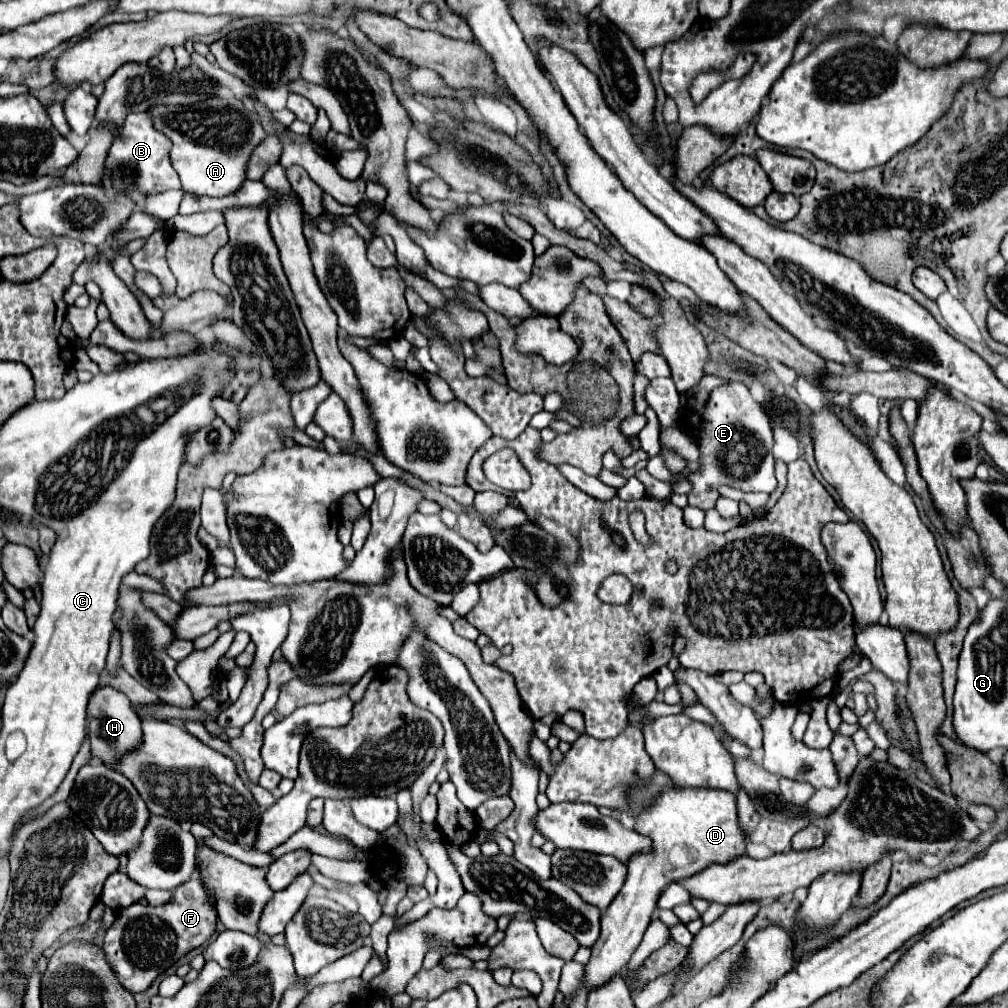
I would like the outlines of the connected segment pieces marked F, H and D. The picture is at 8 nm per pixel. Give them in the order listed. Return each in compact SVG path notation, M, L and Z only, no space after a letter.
M198 876L190 878L174 892L172 900L162 906L132 904L116 912L116 920L106 932L104 954L120 984L132 994L146 992L150 984L176 964L186 952L202 946L216 930L216 908L208 902Z
M112 686L96 688L88 702L88 738L92 742L92 756L96 756L100 762L112 768L112 762L126 754L128 750L134 750L140 742L140 718L134 714L130 700L126 694Z
M670 788L656 800L652 808L636 816L634 828L640 834L652 838L654 852L636 854L636 858L628 862L628 878L620 894L616 894L602 916L602 932L592 946L592 958L586 964L584 974L584 984L588 990L596 988L596 984L608 982L614 974L620 974L626 968L652 920L656 902L666 886L686 880L710 864L728 864L730 860L744 856L750 842L750 838L738 826L736 794L728 790Z

